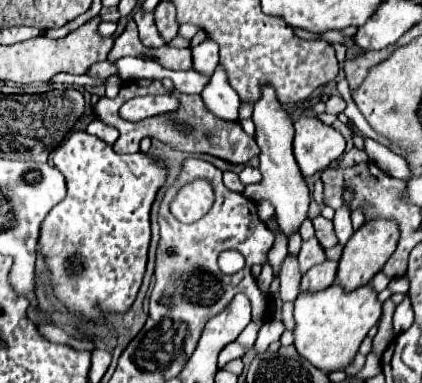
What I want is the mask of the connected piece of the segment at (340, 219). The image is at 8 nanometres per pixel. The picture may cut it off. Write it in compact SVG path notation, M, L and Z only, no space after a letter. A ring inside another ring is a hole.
M343 204L343 206L335 212L333 224L335 224L335 232L337 232L337 238L339 238L341 246L345 246L347 240L351 238L351 234L353 234L351 218L349 218L349 204Z

